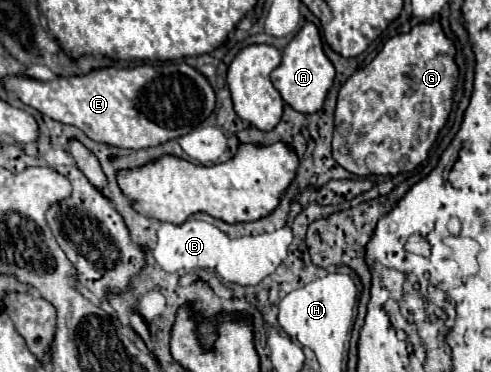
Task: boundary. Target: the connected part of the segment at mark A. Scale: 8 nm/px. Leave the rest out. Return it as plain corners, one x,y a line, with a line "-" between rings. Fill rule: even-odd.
311,22
303,24
303,28
293,36
293,40
283,50
281,64
271,72
271,80
273,80
275,88
281,92
283,100
293,110
303,112
303,114
313,114
313,112
321,110
323,100
333,84
333,78
335,78
335,68
323,52
323,44
321,44
317,26

